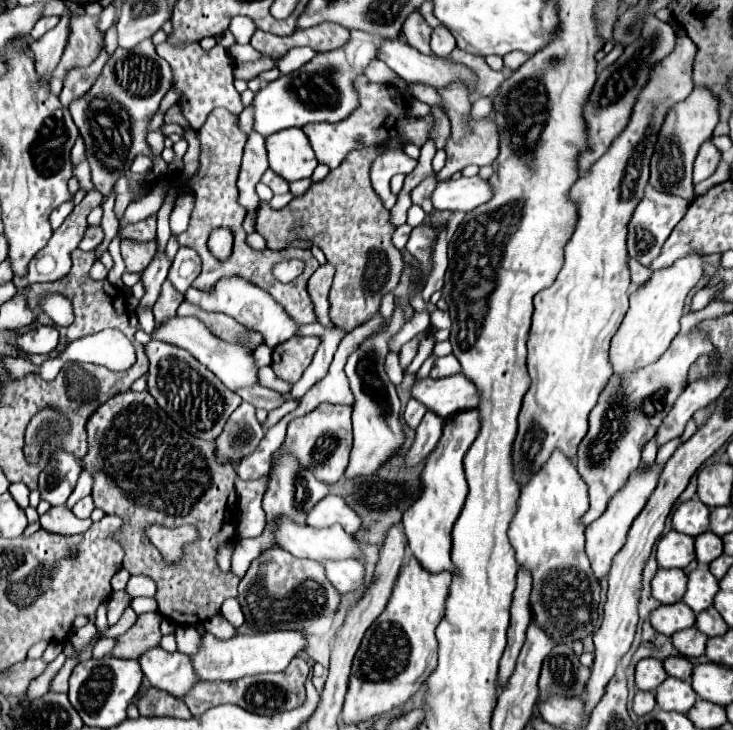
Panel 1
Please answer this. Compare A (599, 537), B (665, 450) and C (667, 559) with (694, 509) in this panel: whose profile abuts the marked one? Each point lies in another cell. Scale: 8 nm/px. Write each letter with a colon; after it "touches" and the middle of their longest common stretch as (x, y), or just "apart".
A: apart
B: apart
C: touches (683, 532)

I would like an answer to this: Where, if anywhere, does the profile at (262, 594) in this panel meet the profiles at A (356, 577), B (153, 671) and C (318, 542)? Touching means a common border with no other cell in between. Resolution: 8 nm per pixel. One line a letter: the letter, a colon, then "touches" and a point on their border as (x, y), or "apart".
A: touches (329, 580)
B: apart
C: touches (299, 557)

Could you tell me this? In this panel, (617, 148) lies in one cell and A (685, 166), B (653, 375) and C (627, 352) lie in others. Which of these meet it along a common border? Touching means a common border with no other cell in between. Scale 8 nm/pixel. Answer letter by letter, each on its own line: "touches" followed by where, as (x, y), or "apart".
A: touches (659, 131)
B: touches (588, 419)
C: touches (615, 333)

